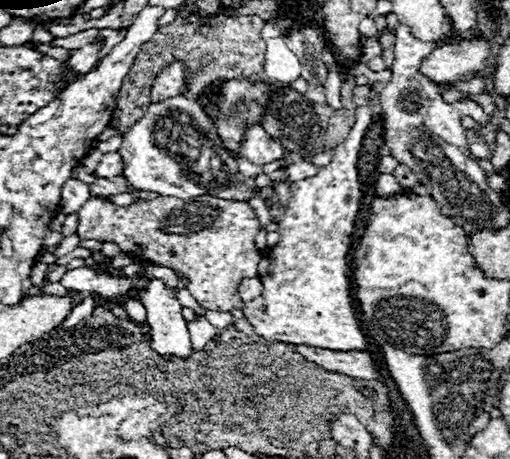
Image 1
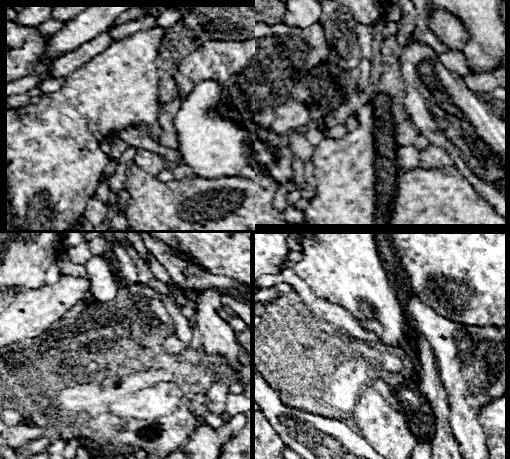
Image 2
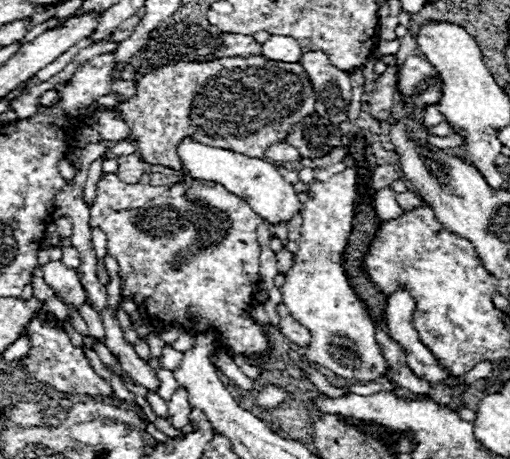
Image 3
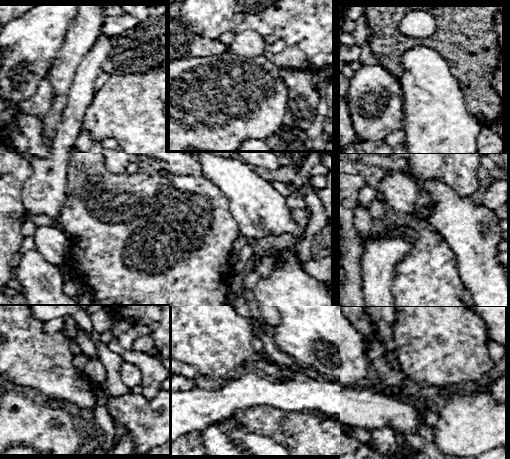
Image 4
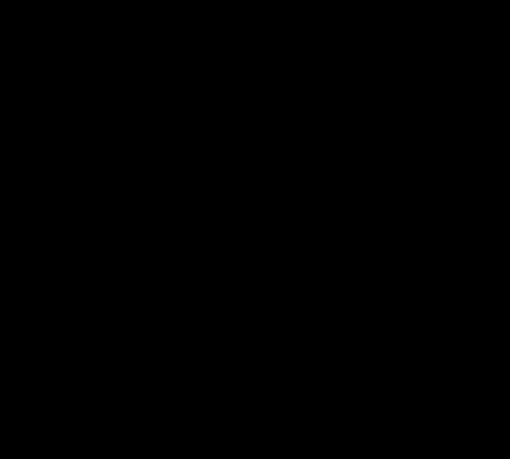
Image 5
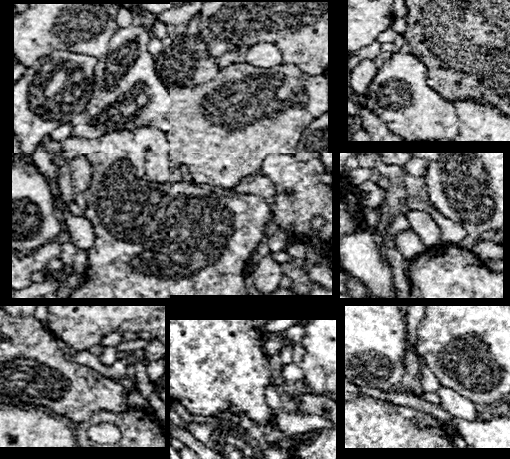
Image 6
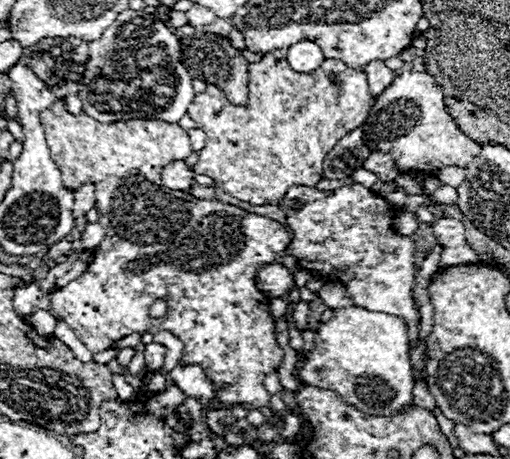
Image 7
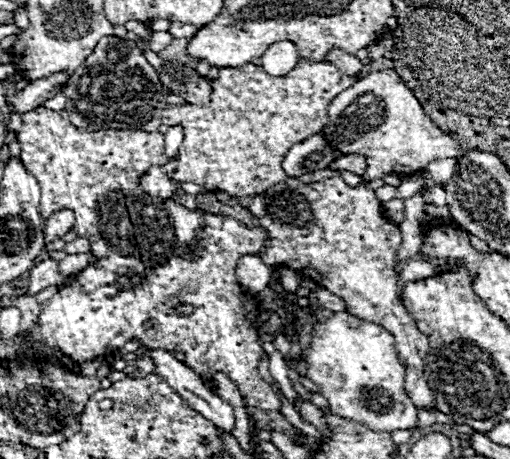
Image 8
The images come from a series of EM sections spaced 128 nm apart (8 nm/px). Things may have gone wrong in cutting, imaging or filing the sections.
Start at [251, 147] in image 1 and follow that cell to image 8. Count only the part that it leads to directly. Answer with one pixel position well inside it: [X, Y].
[336, 235]

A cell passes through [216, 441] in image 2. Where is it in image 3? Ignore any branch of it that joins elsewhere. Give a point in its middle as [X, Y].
[177, 457]

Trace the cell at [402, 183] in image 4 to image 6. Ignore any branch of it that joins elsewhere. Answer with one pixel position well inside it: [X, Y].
[422, 222]

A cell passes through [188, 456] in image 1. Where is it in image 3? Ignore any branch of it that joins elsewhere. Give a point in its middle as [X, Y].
[179, 409]

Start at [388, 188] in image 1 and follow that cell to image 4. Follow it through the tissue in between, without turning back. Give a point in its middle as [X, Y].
[379, 263]

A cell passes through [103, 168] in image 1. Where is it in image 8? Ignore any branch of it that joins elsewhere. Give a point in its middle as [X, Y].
[235, 146]

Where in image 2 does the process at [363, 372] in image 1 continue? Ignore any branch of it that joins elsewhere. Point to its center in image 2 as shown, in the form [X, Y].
[327, 310]

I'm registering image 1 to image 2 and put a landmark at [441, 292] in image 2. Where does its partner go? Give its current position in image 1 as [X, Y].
[412, 326]

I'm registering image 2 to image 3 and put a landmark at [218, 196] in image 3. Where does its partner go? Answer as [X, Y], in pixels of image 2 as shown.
[244, 190]

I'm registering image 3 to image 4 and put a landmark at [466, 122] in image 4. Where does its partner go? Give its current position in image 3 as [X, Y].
[500, 116]

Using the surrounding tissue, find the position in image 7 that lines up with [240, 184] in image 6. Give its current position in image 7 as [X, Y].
[269, 203]

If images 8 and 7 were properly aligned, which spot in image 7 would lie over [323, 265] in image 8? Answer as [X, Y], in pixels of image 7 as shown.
[336, 269]

